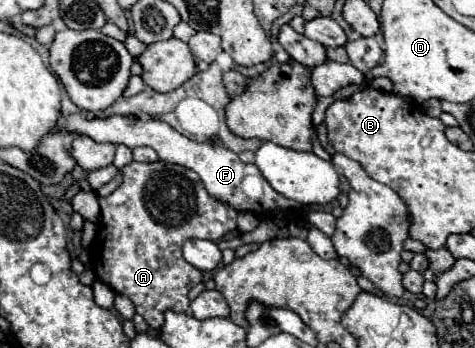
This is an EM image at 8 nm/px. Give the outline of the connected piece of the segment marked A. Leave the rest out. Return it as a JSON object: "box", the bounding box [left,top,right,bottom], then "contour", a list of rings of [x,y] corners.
{"box":[89,163,237,327],"contour":[[[129,163],[121,169],[123,183],[107,197],[97,197],[101,205],[101,223],[97,227],[97,237],[89,245],[89,265],[95,271],[97,279],[109,285],[115,293],[127,295],[135,311],[149,323],[149,327],[163,327],[163,311],[187,311],[189,309],[189,291],[203,281],[203,273],[189,265],[183,259],[181,247],[187,239],[221,239],[225,233],[237,229],[237,211],[221,201],[213,199],[199,175],[187,167],[171,165],[171,163]]]}

